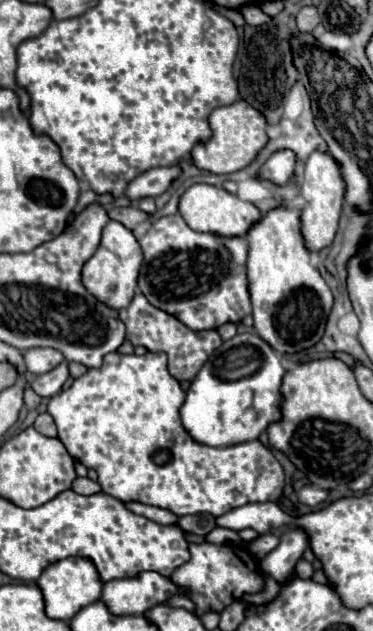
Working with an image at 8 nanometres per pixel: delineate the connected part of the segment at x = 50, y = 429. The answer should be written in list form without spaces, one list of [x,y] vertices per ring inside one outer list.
[[[41,412],[35,422],[33,422],[33,428],[45,436],[55,436],[57,430],[55,430],[55,424],[53,424],[53,418],[47,414],[47,412]]]

